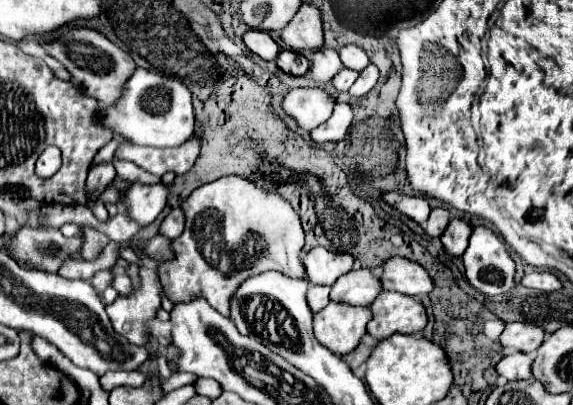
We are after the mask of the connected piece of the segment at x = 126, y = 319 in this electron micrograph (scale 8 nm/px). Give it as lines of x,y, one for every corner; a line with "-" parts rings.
140,255
140,259
140,288
134,290
132,295
118,297
114,303
106,305
106,313
108,313
108,317
112,321
112,327
116,329
116,333
120,333
122,337
126,337
134,345
146,345
149,341
149,335
150,340
153,338
149,322
156,316
157,310
162,305
162,285
160,285
160,281
156,277
158,263
150,255

